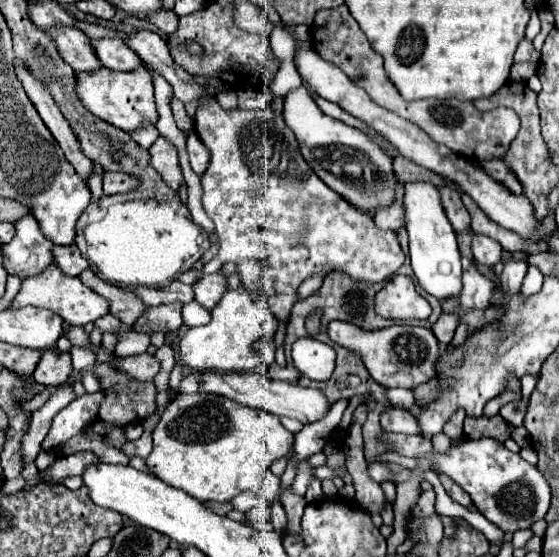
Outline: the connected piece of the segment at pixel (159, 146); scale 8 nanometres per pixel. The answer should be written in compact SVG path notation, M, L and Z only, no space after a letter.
M159 137L149 151L151 151L149 165L161 175L170 188L177 191L179 185L183 183L183 173L177 161L177 149L171 143L167 143L167 139Z

